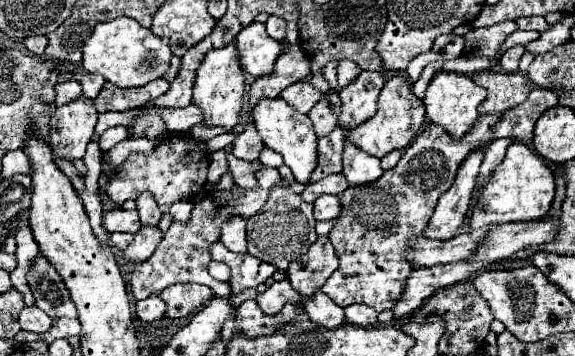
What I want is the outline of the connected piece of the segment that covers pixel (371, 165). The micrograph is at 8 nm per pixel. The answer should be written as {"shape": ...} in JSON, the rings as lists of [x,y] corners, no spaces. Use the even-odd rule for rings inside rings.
{"shape":[[[345,129],[345,149],[343,149],[343,175],[347,177],[349,185],[363,185],[369,181],[375,181],[383,175],[383,169],[379,165],[377,157],[369,157],[369,153],[361,153],[351,141],[349,131]]]}

